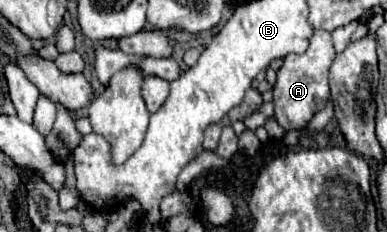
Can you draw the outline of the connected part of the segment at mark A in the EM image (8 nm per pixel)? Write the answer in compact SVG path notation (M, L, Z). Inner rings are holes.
M314 31L310 47L302 55L286 55L284 65L278 71L278 81L274 85L274 105L276 105L276 119L284 129L302 129L310 123L314 113L324 109L326 101L330 99L330 85L328 85L328 69L334 61L336 53L332 47L332 35L328 31Z

